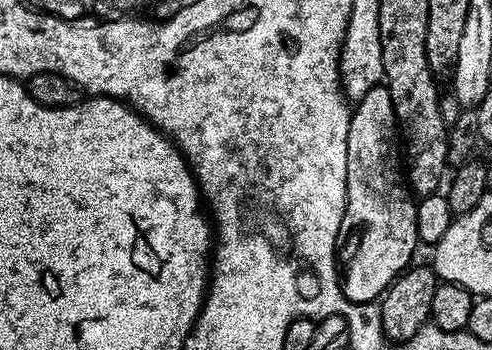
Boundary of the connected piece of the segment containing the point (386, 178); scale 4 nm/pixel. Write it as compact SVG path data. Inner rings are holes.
M385 84L374 87L356 101L350 114L348 139L346 140L346 210L338 230L336 246L337 264L344 295L356 303L377 302L387 287L411 264L410 256L420 242L416 231L416 201L404 184L400 157L394 154L390 140L396 137L396 122L392 95Z

